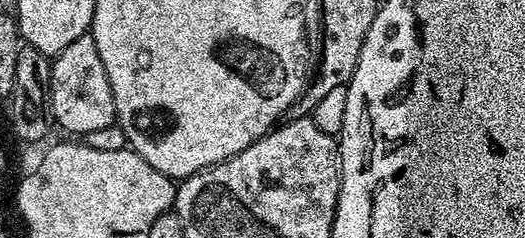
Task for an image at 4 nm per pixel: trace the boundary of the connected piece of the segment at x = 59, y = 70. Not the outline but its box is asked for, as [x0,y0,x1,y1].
[50,35,116,135]

